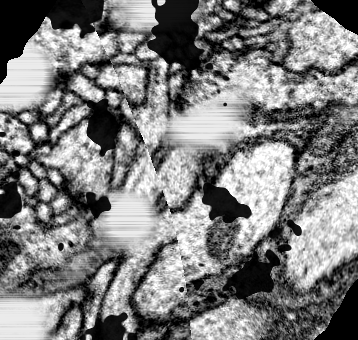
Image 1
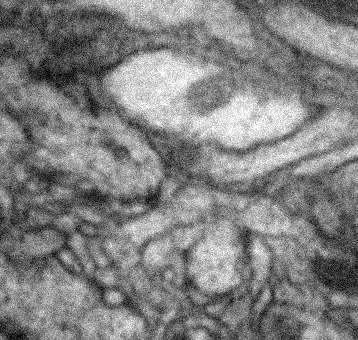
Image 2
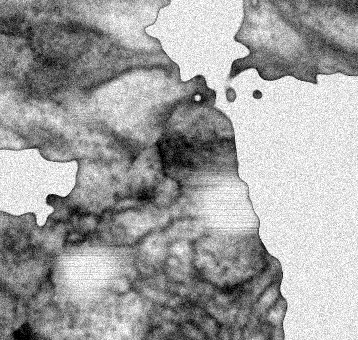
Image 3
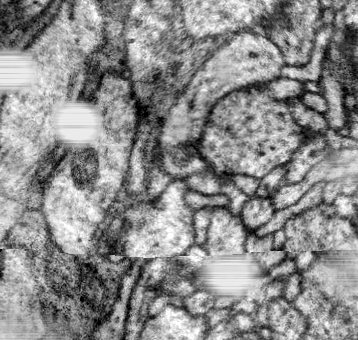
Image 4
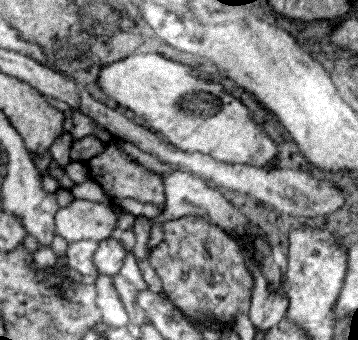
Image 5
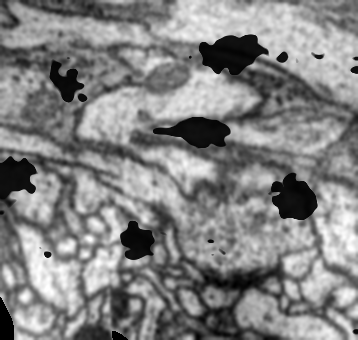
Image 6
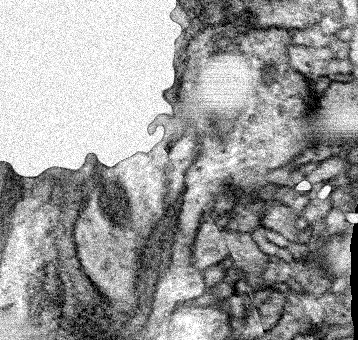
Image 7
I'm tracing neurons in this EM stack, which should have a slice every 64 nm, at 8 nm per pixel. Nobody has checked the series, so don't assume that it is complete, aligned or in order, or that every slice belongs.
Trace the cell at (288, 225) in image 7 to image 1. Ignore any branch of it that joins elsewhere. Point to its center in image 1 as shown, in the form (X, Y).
(128, 81)

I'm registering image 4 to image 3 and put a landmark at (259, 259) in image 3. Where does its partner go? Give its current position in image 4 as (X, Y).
(272, 107)

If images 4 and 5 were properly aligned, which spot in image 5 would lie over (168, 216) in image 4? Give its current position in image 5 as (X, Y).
(136, 175)

